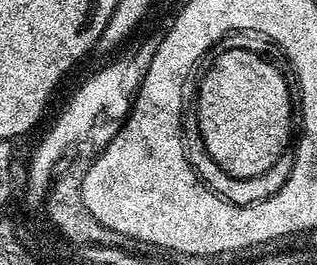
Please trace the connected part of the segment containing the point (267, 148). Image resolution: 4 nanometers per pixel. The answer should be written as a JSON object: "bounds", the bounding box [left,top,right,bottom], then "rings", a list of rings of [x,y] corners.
{"bounds":[178,46,294,182],"rings":[[[228,46],[222,50],[202,50],[196,60],[208,60],[208,64],[192,64],[180,84],[178,114],[194,118],[194,128],[200,138],[200,146],[212,164],[234,182],[250,182],[272,172],[272,162],[288,146],[294,114],[292,84],[284,68],[264,54],[252,52],[248,46]]]}

